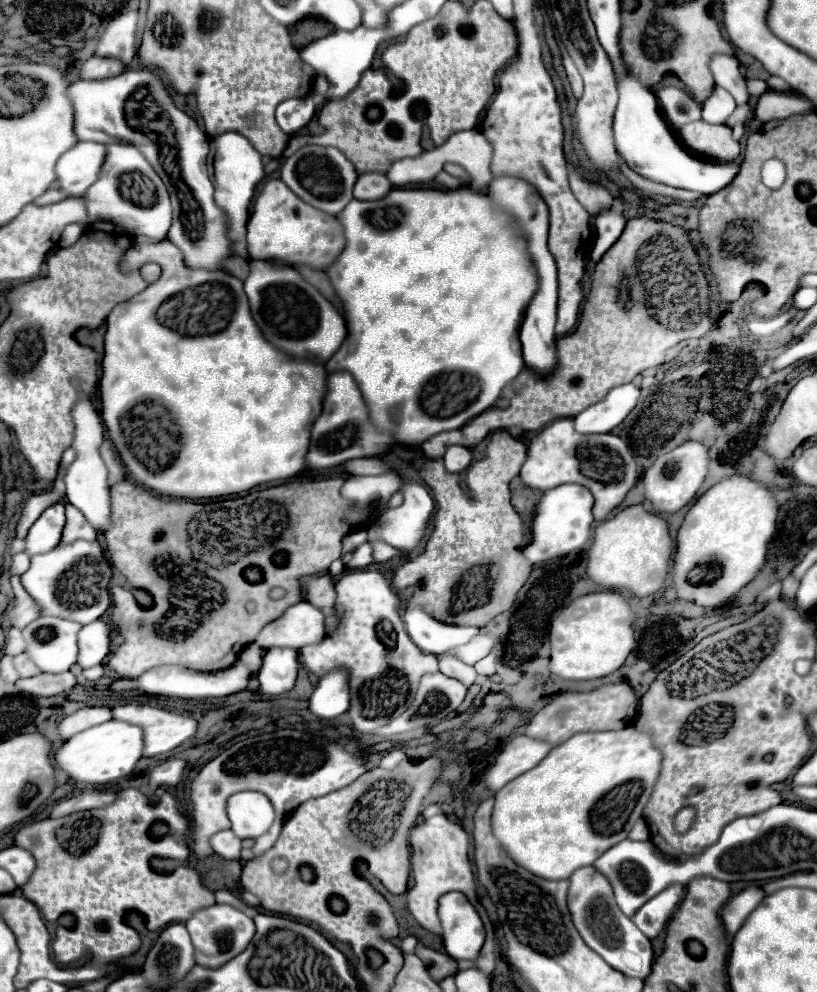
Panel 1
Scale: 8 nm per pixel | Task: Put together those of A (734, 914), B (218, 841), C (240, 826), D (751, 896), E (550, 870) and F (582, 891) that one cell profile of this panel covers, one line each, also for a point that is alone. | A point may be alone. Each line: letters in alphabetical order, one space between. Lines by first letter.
A D
B
C
E
F

